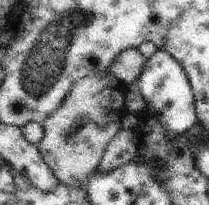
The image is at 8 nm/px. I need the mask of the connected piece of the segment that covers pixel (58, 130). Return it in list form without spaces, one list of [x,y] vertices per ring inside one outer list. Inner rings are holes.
[[[109,68],[86,75],[73,84],[63,103],[42,123],[44,136],[37,147],[45,163],[61,184],[72,188],[84,187],[87,179],[96,171],[107,144],[122,128],[121,119],[127,113],[126,86],[126,83],[123,83]]]

